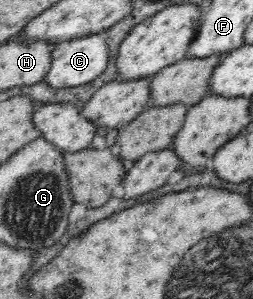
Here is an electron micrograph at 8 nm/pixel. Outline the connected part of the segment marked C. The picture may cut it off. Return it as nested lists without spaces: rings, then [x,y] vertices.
[[[102,32],[59,42],[53,50],[51,68],[43,79],[55,88],[64,89],[94,81],[113,60],[106,40],[107,36]]]

